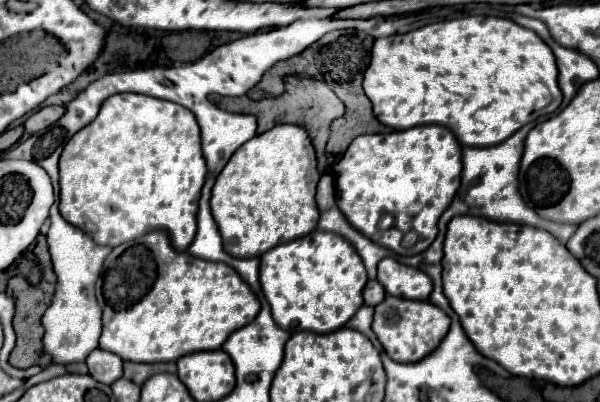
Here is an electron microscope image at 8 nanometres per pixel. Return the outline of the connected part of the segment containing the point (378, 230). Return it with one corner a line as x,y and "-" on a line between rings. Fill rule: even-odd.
419,125
405,131
361,135
357,137
341,161
333,167
337,185
337,207
347,221
377,245
399,255
417,255
425,251
437,237
437,221
451,205
461,185
461,143
441,125

